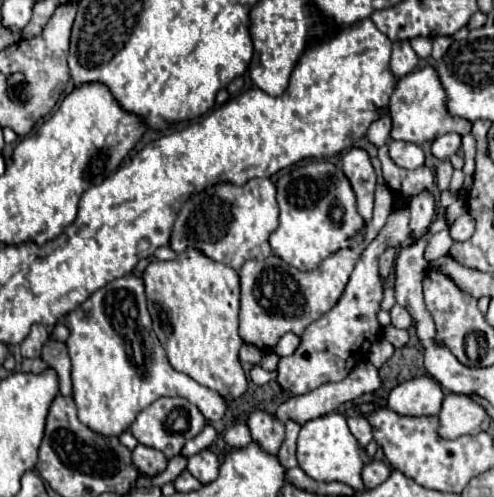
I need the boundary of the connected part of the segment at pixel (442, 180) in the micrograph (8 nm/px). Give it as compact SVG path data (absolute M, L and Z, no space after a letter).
M450 160L440 162L440 166L436 168L436 184L438 184L438 190L446 190L450 186L452 172L454 172L454 168L452 168Z

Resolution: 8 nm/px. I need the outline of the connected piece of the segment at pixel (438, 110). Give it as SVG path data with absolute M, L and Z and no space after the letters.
M432 64L418 68L418 70L406 74L404 78L398 78L396 90L390 98L390 118L392 118L390 138L414 142L414 144L432 142L434 138L448 134L448 132L456 132L460 136L466 136L472 132L470 120L452 116L448 112L448 96L446 96L442 82L440 82L440 76Z

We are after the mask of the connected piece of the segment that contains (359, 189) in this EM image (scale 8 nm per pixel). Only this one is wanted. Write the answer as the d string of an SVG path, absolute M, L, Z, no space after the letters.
M352 148L342 158L342 170L346 178L352 184L352 190L358 200L358 212L368 222L372 218L372 204L374 204L374 186L376 186L376 174L370 164L370 158L366 150Z

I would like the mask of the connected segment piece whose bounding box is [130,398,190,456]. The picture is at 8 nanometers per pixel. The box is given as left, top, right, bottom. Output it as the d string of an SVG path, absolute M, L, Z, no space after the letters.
M158 398L136 416L130 430L140 444L160 450L166 456L172 456L176 454L176 450L172 450L172 444L170 444L172 430L168 426L168 416L178 406L184 410L190 408L188 404L190 402L184 398Z

